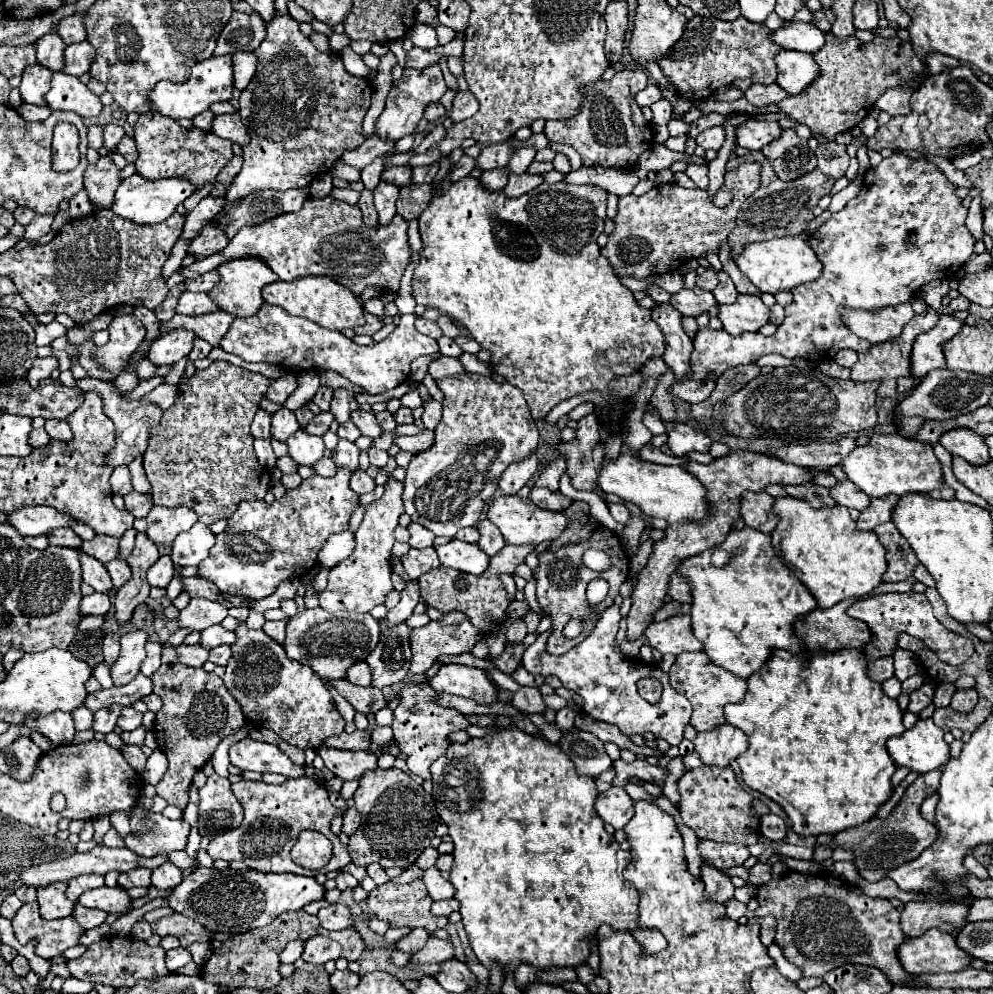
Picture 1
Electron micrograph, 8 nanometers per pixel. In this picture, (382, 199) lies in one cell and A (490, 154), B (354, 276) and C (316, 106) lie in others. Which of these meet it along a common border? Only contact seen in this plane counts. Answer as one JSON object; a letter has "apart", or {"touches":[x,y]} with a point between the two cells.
{"A":"apart","B":{"touches":[388,222]},"C":"apart"}

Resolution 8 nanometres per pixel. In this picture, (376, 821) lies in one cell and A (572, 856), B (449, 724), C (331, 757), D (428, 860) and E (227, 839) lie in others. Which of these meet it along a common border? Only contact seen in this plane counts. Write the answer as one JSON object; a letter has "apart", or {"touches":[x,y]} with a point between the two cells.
{"A":{"touches":[435,807]},"B":{"touches":[413,776]},"C":{"touches":[365,772]},"D":{"touches":[421,853]},"E":{"touches":[348,853]}}

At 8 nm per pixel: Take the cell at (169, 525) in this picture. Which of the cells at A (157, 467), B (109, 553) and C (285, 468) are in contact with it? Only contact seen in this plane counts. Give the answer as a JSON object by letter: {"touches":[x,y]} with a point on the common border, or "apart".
{"A":{"touches":[179,506]},"B":"apart","C":"apart"}

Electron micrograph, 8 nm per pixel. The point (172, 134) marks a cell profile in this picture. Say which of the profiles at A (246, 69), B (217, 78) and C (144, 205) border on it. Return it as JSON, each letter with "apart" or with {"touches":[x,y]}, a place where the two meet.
{"A":"apart","B":{"touches":[165,115]},"C":{"touches":[168,177]}}

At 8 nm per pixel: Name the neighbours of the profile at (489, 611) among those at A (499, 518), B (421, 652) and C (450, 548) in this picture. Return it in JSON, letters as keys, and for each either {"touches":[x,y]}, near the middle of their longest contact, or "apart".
{"A":{"touches":[519,545]},"B":{"touches":[468,619]},"C":{"touches":[467,572]}}

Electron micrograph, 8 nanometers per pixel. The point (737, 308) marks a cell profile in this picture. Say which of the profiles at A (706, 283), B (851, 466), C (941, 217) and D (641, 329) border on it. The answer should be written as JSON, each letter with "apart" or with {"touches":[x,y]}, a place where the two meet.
{"A":"apart","B":"apart","C":{"touches":[738,334]},"D":"apart"}

